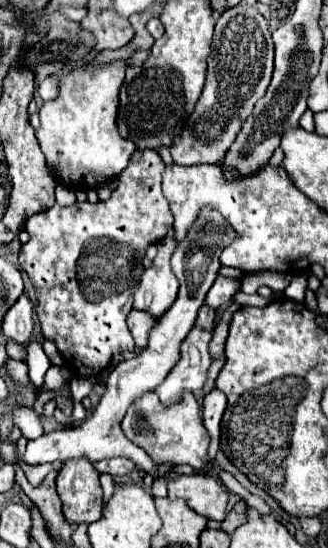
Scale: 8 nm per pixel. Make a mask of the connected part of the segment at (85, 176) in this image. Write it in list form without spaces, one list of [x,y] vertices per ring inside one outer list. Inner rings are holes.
[[[126,60],[78,66],[62,78],[58,98],[42,104],[36,138],[58,184],[70,190],[98,190],[128,166],[134,142],[122,140],[116,130],[118,90],[124,82],[126,66]]]

